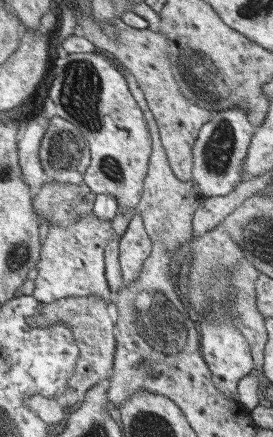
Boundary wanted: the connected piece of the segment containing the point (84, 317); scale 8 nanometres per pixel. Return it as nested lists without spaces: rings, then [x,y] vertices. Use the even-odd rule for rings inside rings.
[[[72,297],[43,305],[42,314],[29,318],[30,326],[48,328],[48,326],[56,326],[60,322],[68,324],[81,347],[81,359],[77,369],[74,370],[74,376],[70,379],[68,390],[65,390],[61,396],[55,397],[54,400],[64,407],[78,404],[78,402],[82,403],[90,389],[104,383],[113,373],[117,354],[117,338],[114,336],[115,322],[108,312],[108,303],[104,302],[102,298]]]

